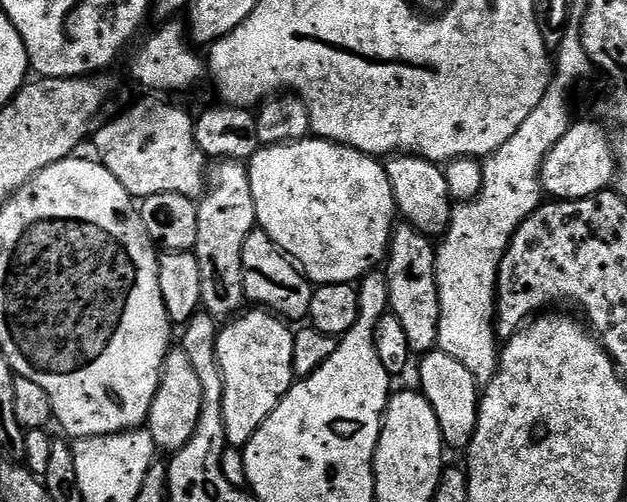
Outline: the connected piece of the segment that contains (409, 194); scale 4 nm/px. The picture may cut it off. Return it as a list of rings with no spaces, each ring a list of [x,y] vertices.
[[[396,154],[390,157],[385,167],[398,215],[419,232],[432,238],[442,238],[451,221],[453,207],[446,171],[423,156],[410,154]]]

